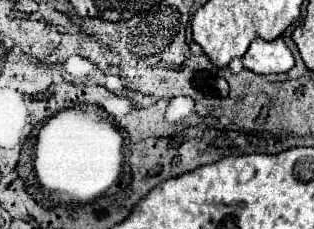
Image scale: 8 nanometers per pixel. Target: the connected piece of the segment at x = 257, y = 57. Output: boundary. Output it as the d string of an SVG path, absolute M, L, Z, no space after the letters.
M281 37L273 41L255 39L243 57L243 65L253 73L285 73L295 65L295 59Z

